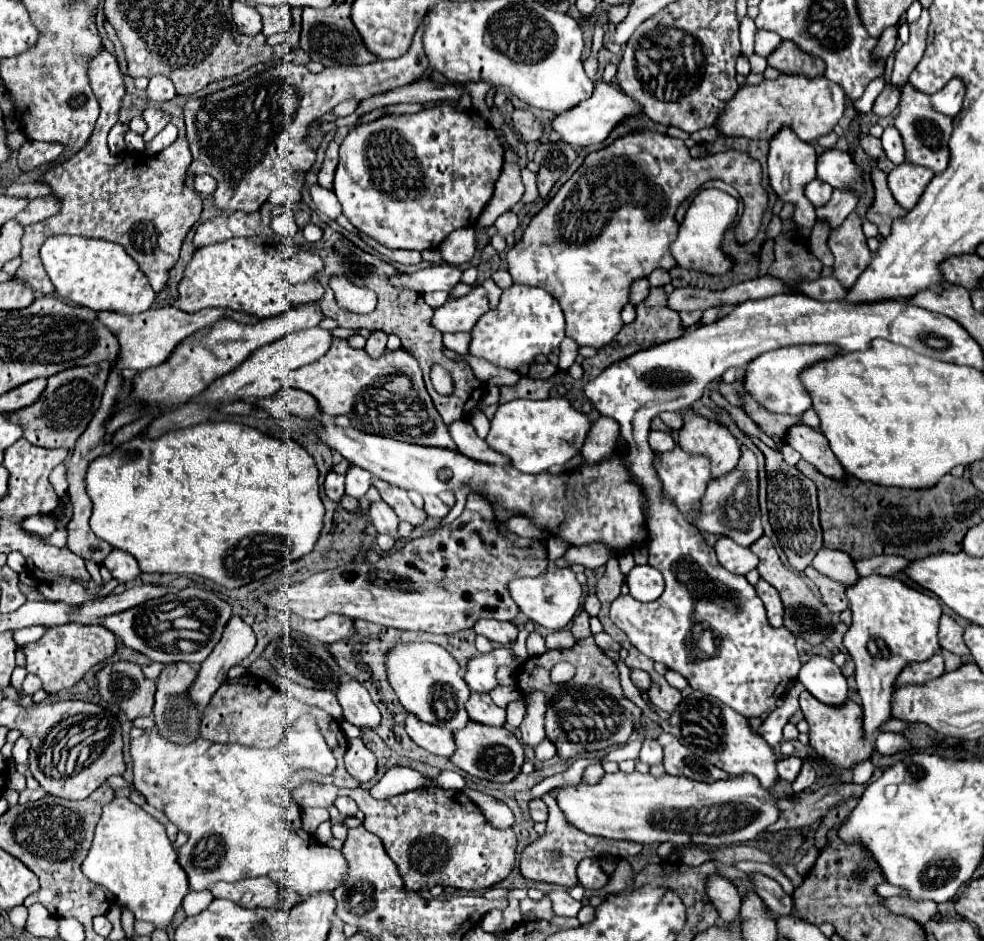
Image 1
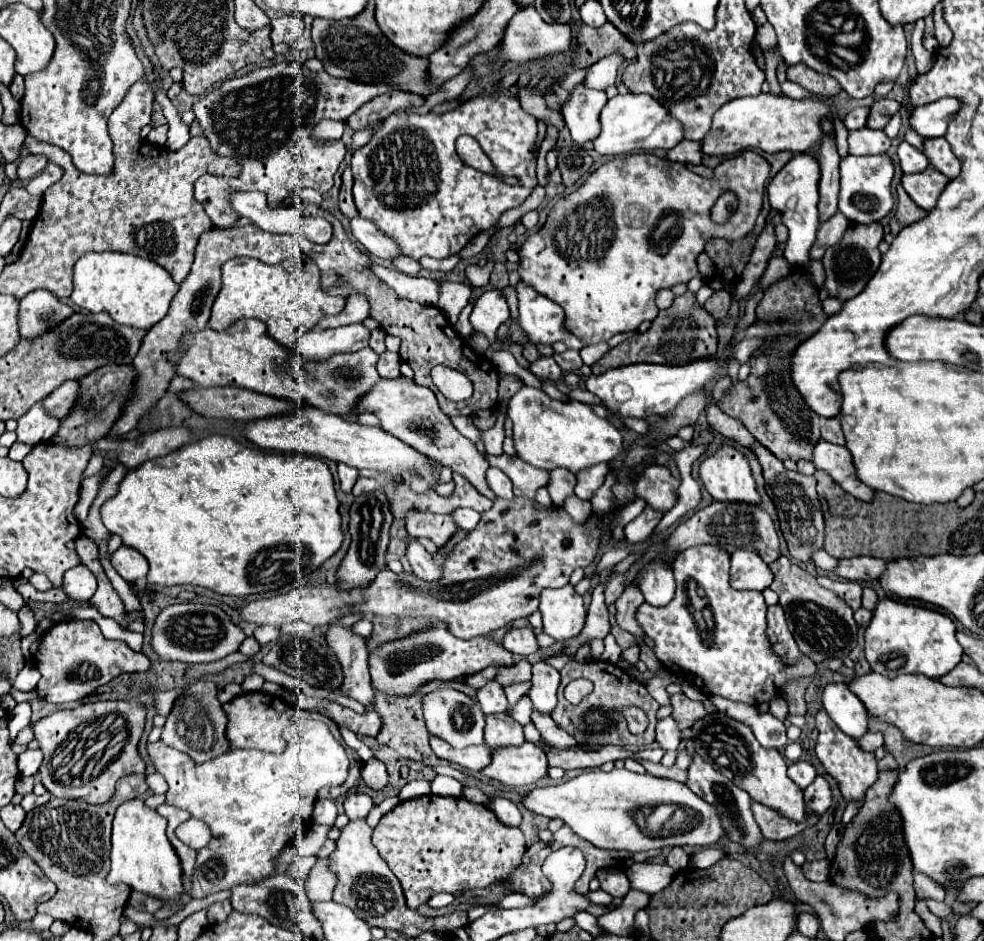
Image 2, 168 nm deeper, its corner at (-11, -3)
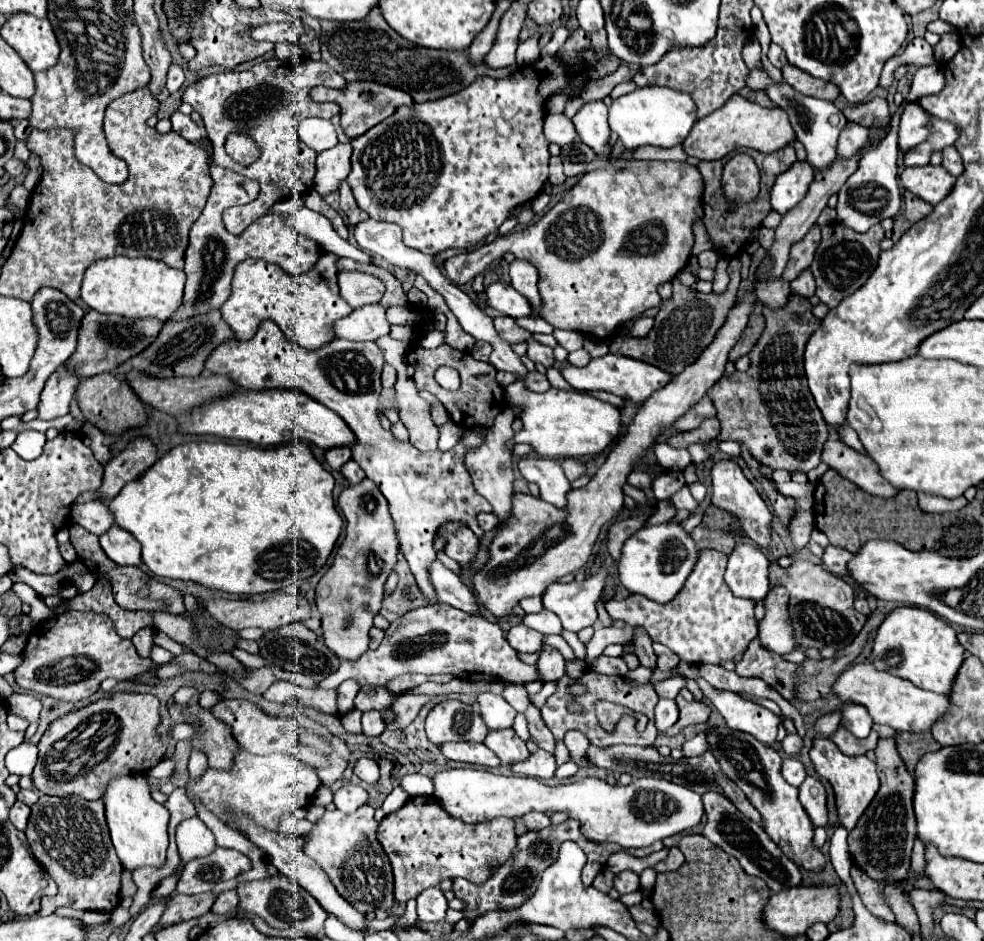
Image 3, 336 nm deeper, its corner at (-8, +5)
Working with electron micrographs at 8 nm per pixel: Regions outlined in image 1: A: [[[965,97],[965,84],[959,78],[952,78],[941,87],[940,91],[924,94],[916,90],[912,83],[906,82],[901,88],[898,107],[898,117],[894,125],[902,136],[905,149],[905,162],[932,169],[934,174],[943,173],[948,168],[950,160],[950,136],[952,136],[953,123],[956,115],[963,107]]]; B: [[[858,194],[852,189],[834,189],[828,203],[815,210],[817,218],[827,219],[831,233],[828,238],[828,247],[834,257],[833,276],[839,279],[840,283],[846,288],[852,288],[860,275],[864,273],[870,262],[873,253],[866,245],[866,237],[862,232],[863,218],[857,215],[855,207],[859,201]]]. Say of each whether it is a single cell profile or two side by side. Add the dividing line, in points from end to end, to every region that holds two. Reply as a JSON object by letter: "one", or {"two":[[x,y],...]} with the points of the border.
{"A":{"two":[[931,96],[931,106],[953,118]]},"B":{"two":[[853,212],[842,222],[831,229]]}}

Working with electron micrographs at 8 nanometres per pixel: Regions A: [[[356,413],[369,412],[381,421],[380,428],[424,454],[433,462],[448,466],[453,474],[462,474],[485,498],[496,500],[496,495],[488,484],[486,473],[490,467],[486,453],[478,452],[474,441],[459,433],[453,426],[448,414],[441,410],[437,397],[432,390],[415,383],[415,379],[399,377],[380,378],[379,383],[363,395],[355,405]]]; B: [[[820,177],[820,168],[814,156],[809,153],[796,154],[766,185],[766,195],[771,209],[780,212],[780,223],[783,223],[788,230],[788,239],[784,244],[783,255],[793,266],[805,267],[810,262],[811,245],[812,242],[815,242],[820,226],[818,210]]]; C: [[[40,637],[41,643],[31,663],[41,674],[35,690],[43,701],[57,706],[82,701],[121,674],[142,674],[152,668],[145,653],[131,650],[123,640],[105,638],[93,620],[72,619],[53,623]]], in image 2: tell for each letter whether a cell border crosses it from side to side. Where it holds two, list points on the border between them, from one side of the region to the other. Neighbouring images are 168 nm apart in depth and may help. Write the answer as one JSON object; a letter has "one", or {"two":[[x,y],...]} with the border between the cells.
{"A":"one","B":"one","C":"one"}

